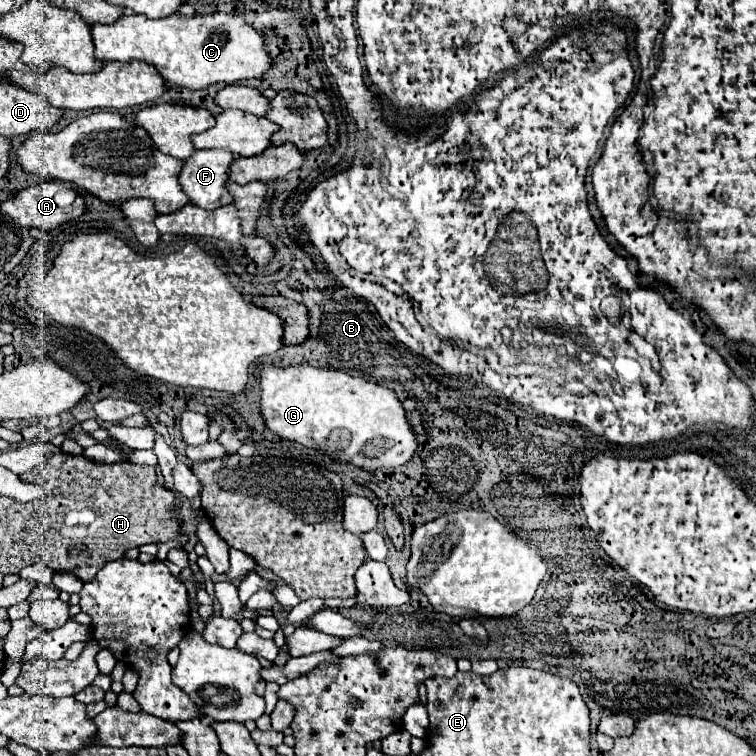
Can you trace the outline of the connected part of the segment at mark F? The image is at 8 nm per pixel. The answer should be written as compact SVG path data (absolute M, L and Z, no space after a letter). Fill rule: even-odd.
M205 149L195 151L179 175L183 191L191 197L191 203L203 209L217 209L233 203L231 193L227 193L229 167L235 155L227 149Z

